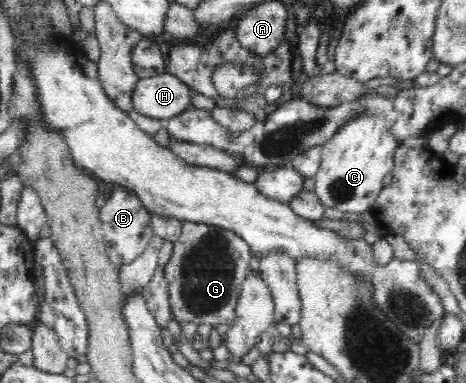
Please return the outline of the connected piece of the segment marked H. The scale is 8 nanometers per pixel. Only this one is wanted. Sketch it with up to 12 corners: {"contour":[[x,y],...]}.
{"contour":[[166,72],[141,78],[135,111],[164,122],[192,108],[188,85]]}

